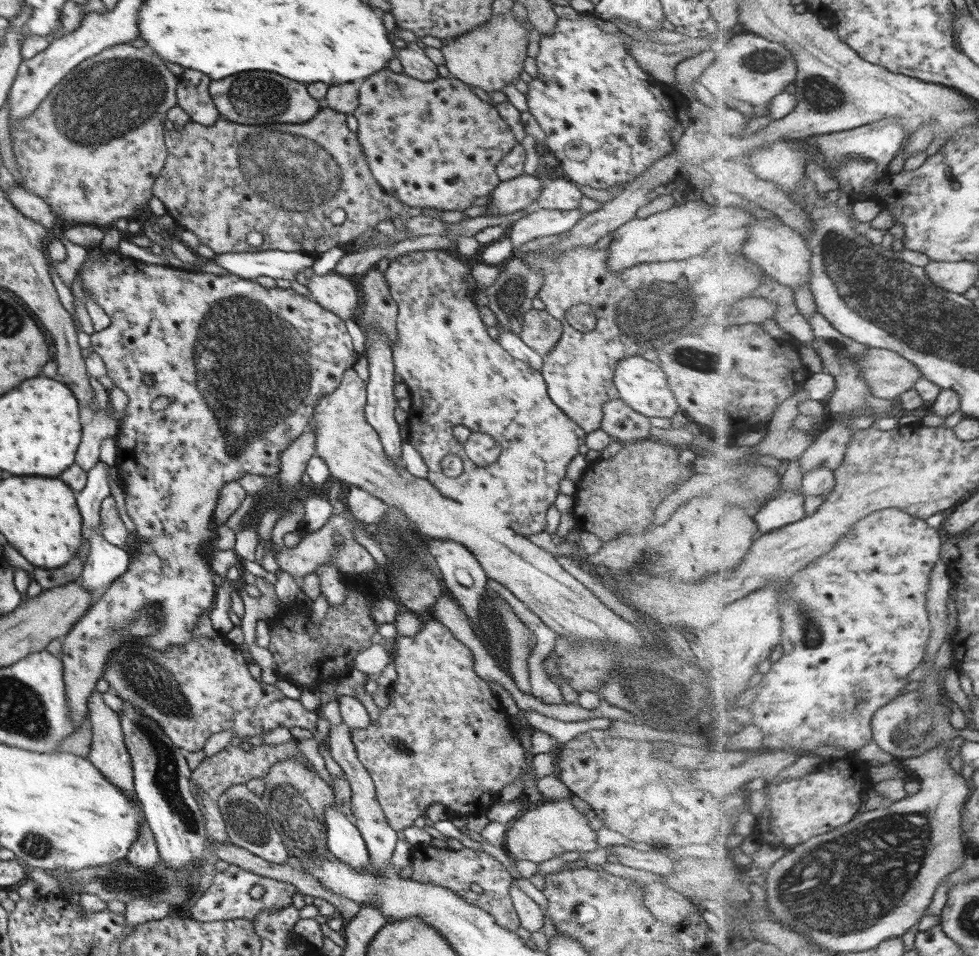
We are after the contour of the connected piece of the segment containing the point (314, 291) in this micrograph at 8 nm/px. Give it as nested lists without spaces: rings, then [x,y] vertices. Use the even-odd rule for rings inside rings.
[[[336,272],[326,275],[313,275],[310,279],[302,279],[310,290],[310,298],[319,306],[336,314],[342,320],[354,320],[360,296],[356,288],[346,276]]]

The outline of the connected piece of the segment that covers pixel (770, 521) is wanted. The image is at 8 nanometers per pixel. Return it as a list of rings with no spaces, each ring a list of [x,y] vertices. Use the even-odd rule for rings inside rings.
[[[789,490],[771,499],[766,506],[754,509],[760,534],[768,534],[806,518],[806,496],[800,490]]]

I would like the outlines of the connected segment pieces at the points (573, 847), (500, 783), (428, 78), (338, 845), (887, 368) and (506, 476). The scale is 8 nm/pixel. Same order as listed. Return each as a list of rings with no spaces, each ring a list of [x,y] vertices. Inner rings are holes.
[[[571,799],[548,801],[517,816],[506,831],[503,848],[512,859],[530,860],[537,865],[564,852],[592,852],[600,846],[596,842],[596,831],[592,830],[586,817],[576,810]]]
[[[433,618],[424,620],[423,629],[414,637],[398,636],[398,644],[395,650],[391,652],[392,662],[396,665],[398,673],[397,680],[389,686],[390,702],[386,709],[381,709],[378,724],[372,725],[368,729],[352,729],[350,736],[357,750],[358,760],[368,769],[372,782],[375,786],[376,800],[382,807],[383,813],[386,815],[389,825],[395,831],[401,831],[403,828],[413,824],[416,818],[420,816],[426,818],[426,809],[430,804],[444,804],[447,809],[455,810],[464,816],[476,815],[487,811],[497,797],[497,795],[507,785],[512,785],[517,778],[527,772],[529,769],[528,763],[525,761],[525,751],[520,743],[520,739],[516,735],[512,727],[510,716],[500,704],[498,698],[494,696],[490,686],[484,679],[476,675],[474,670],[474,655],[468,647],[462,645],[459,640],[446,628],[441,622],[435,621]]]
[[[408,42],[404,49],[398,48],[397,58],[403,66],[403,72],[422,82],[432,82],[439,77],[437,64],[425,53],[421,43]]]
[[[327,806],[325,809],[326,840],[331,854],[356,870],[369,866],[369,852],[356,825],[348,821],[346,815],[336,806]]]
[[[874,347],[869,348],[859,367],[875,396],[890,400],[899,400],[899,396],[914,389],[925,376],[922,369],[903,354]]]
[[[420,250],[417,252],[408,252],[408,254],[402,254],[401,256],[394,257],[390,260],[389,268],[386,270],[385,278],[389,283],[389,289],[394,302],[398,306],[397,315],[397,329],[398,340],[397,344],[393,346],[393,363],[396,367],[395,373],[402,378],[404,384],[409,389],[411,398],[411,406],[409,409],[410,418],[408,420],[408,440],[413,444],[414,448],[418,450],[418,454],[422,456],[426,463],[428,474],[427,479],[448,498],[454,499],[456,502],[462,503],[464,510],[470,510],[470,514],[474,514],[474,518],[478,518],[478,522],[482,522],[482,526],[490,526],[490,530],[514,530],[518,533],[518,536],[526,538],[532,534],[538,534],[547,530],[547,510],[548,507],[554,504],[556,497],[558,496],[560,486],[560,480],[567,476],[567,466],[574,457],[578,456],[579,448],[582,444],[585,444],[587,432],[582,430],[582,427],[574,422],[563,410],[560,410],[558,406],[552,402],[550,395],[548,394],[548,387],[542,373],[539,370],[534,369],[528,363],[519,361],[514,358],[507,350],[502,348],[502,345],[492,339],[488,334],[487,326],[482,322],[480,314],[478,313],[479,305],[474,302],[475,290],[467,285],[465,276],[471,275],[470,266],[466,266],[463,261],[456,260],[448,253],[441,250]],[[457,424],[463,424],[467,426],[472,433],[483,432],[489,434],[498,441],[502,452],[500,457],[491,462],[490,465],[477,465],[472,460],[468,459],[466,452],[464,451],[463,444],[457,441],[452,434],[452,426]],[[448,454],[456,454],[463,460],[463,471],[460,476],[456,478],[448,478],[441,469],[441,460]]]

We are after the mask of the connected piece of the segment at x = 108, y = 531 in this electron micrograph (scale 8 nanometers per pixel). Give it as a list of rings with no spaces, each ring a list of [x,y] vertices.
[[[113,495],[106,496],[100,505],[100,518],[102,526],[99,533],[110,543],[118,548],[127,549],[127,545],[132,539],[132,535],[128,532],[118,510]]]

